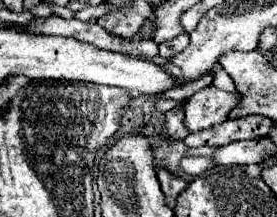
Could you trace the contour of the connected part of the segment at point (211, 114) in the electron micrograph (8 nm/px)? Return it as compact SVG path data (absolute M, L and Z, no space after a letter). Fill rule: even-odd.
M213 85L193 93L185 103L185 127L189 133L211 129L229 119L229 111L239 101L239 95L231 95Z

